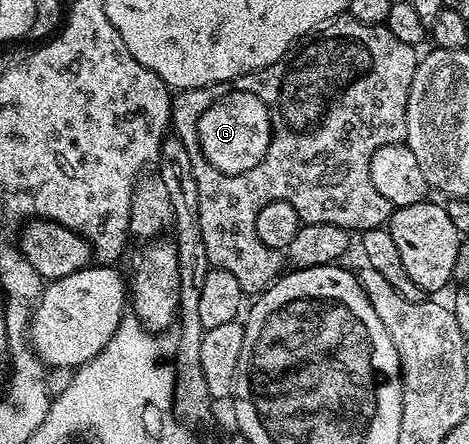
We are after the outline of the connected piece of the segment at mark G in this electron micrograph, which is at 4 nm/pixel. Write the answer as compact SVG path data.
M251 91L225 92L200 117L198 140L205 159L218 172L239 175L255 168L267 155L271 141L270 111Z

